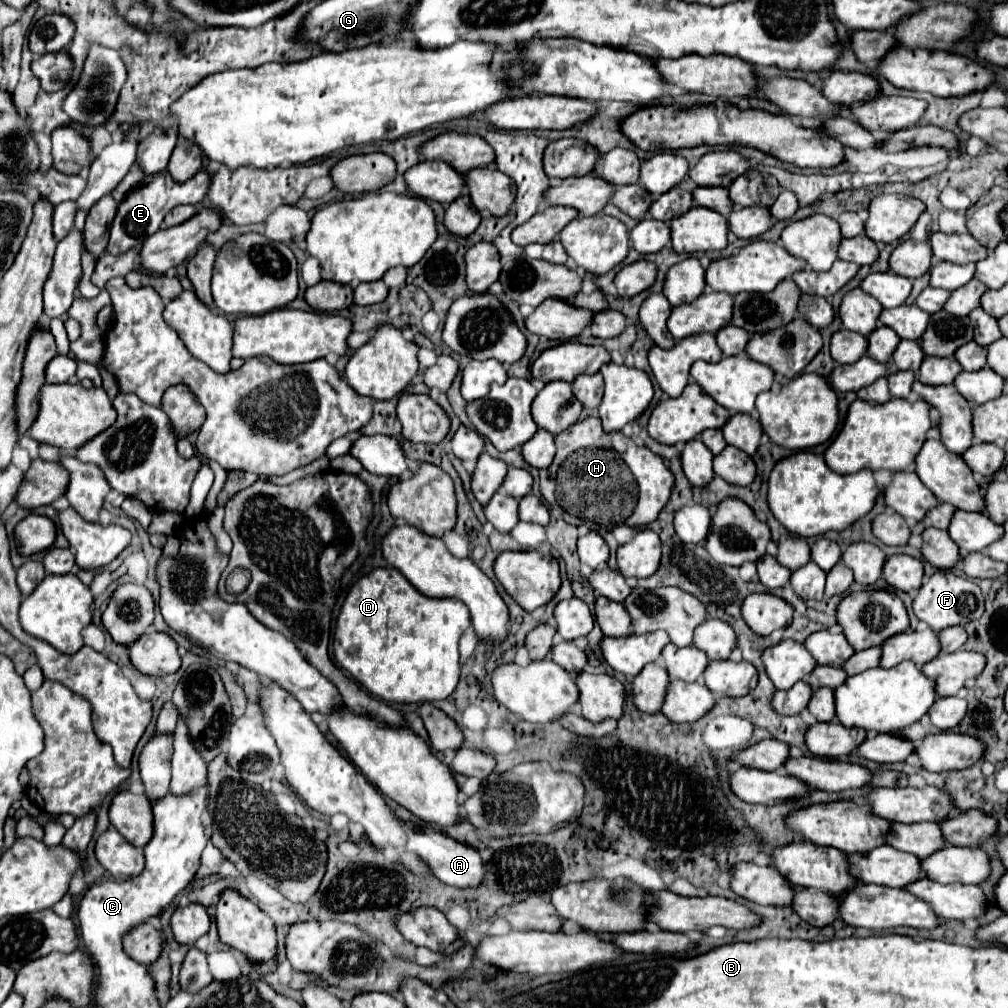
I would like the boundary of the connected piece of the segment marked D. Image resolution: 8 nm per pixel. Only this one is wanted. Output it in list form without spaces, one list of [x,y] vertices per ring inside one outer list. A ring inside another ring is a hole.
[[[376,568],[360,578],[338,616],[334,658],[372,696],[396,704],[446,700],[460,678],[458,640],[470,626],[464,602],[420,594],[396,568]]]

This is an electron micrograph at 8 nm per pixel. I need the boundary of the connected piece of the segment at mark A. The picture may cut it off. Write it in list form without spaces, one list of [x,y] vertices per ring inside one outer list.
[[[408,830],[408,836],[410,836],[410,840],[408,840],[406,848],[416,852],[430,866],[434,876],[438,880],[442,880],[444,884],[454,886],[454,888],[478,888],[484,882],[484,876],[486,876],[484,862],[480,858],[478,850],[472,848],[470,844],[458,842],[458,840],[450,838],[448,834],[442,834],[436,830]]]

